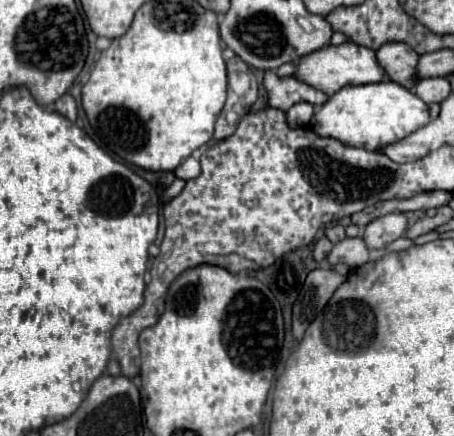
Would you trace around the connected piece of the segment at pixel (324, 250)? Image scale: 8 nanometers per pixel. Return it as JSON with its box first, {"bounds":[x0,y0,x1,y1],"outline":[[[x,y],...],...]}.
{"bounds":[313,238,333,262],"outline":[[[319,238],[317,240],[317,244],[315,244],[315,248],[313,248],[313,256],[315,256],[315,260],[319,262],[319,260],[323,260],[329,252],[331,252],[331,248],[333,248],[333,244],[329,242],[329,238]]]}

